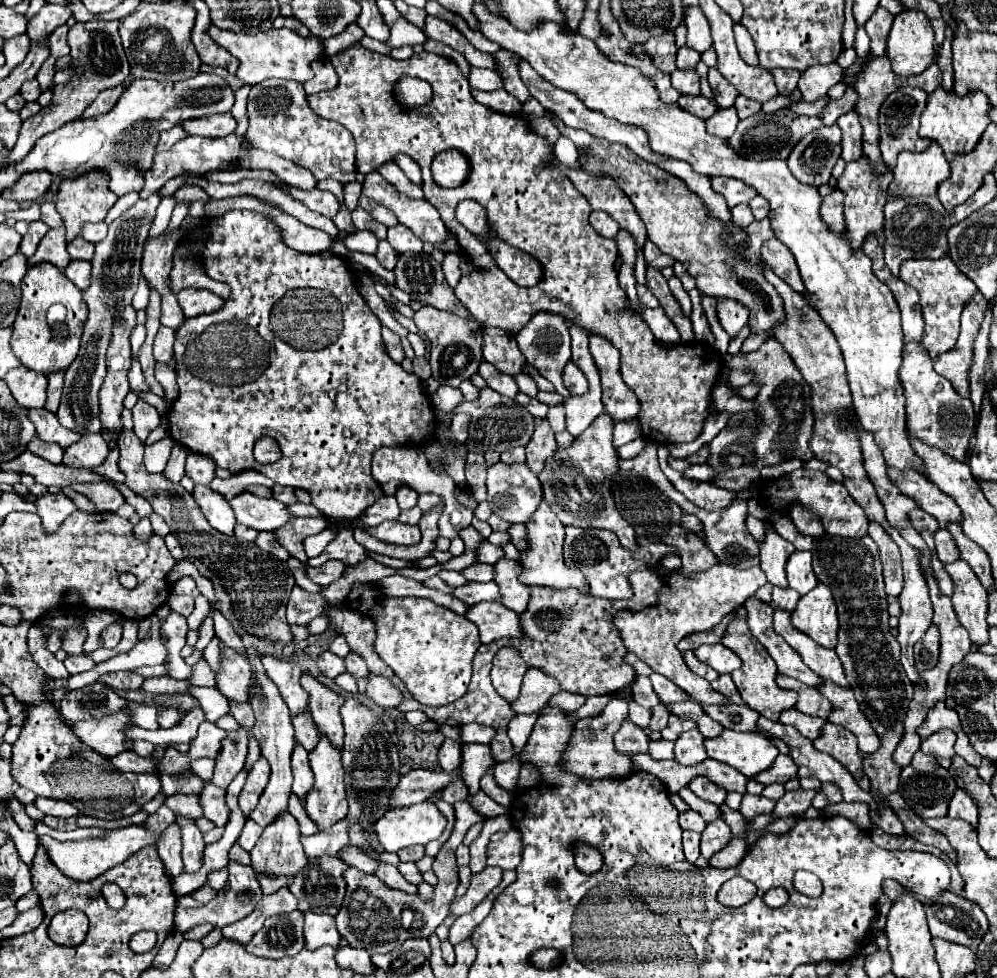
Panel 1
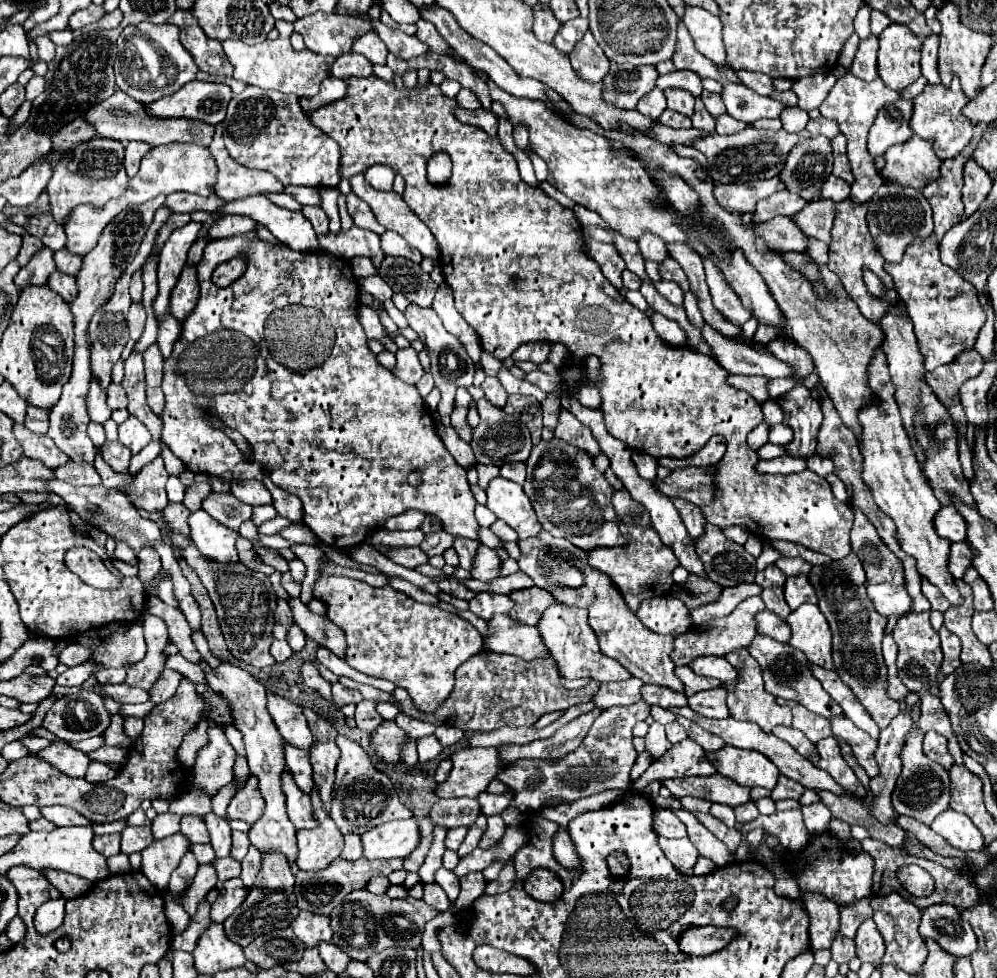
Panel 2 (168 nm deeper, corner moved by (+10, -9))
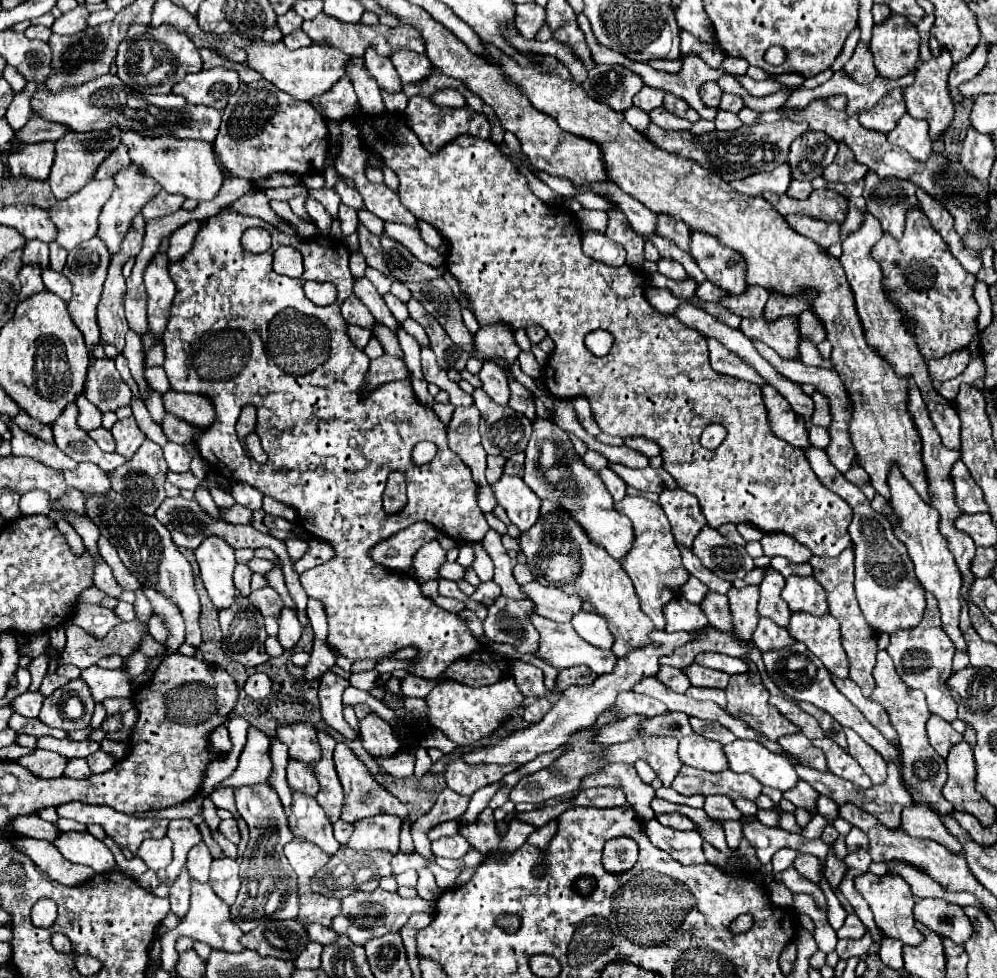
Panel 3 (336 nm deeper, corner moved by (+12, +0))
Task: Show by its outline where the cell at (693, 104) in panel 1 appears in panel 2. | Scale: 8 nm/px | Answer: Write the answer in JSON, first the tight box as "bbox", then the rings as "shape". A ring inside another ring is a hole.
{"bbox":[659,110,691,128],"shape":[[[665,110],[659,116],[659,122],[665,126],[671,126],[671,128],[691,128],[691,120],[679,112],[673,112],[673,110]]]}

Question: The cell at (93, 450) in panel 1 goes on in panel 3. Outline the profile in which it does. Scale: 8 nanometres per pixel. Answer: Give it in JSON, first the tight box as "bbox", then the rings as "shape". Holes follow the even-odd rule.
{"bbox":[61,463,111,495],"shape":[[[79,463],[77,469],[73,471],[61,471],[65,475],[65,481],[79,489],[79,491],[87,491],[87,493],[95,493],[95,495],[103,495],[111,489],[107,473],[101,471],[97,465],[93,463]]]}

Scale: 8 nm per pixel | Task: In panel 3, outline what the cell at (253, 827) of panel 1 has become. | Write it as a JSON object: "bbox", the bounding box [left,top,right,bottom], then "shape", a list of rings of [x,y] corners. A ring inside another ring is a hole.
{"bbox":[219,817,239,845],"shape":[[[231,817],[231,819],[227,819],[227,821],[221,821],[221,825],[219,825],[219,831],[229,839],[229,841],[233,841],[235,845],[239,843],[239,827],[237,827],[237,821]]]}

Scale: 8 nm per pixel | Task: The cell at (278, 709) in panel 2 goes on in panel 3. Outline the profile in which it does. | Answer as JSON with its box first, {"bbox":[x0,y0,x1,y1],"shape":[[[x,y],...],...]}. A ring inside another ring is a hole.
{"bbox":[277,721,321,765],"shape":[[[299,721],[291,725],[279,725],[277,739],[281,739],[289,747],[291,759],[299,759],[307,765],[321,759],[321,747],[315,735],[315,727],[311,723]]]}

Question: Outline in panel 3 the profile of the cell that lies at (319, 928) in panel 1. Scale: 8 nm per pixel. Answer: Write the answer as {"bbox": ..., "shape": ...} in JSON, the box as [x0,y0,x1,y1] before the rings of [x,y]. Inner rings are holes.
{"bbox":[297,891,339,927],"shape":[[[303,891],[301,893],[301,909],[299,909],[299,917],[297,921],[301,921],[303,925],[311,925],[311,923],[319,923],[323,927],[331,925],[331,919],[339,913],[339,899],[327,899],[323,895],[311,893],[311,891]]]}

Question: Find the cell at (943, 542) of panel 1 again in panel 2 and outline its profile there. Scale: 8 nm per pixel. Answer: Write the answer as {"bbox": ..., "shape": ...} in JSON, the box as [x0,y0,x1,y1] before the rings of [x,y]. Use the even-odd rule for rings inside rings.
{"bbox":[951,542,975,580],"shape":[[[955,542],[951,544],[951,574],[957,580],[963,580],[967,568],[971,568],[973,564],[973,556],[975,552],[971,548],[967,548],[965,542]]]}

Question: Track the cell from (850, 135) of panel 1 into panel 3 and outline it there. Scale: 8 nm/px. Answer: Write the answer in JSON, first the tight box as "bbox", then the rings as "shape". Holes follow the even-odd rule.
{"bbox":[823,143,869,183],"shape":[[[839,143],[839,151],[835,161],[823,171],[823,179],[827,183],[855,183],[857,179],[865,177],[869,169],[853,159],[853,153],[845,143]]]}

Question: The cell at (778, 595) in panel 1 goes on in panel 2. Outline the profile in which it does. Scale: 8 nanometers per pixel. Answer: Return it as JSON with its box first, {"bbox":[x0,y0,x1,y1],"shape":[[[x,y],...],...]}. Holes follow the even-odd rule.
{"bbox":[755,610,791,644],"shape":[[[763,610],[763,612],[759,612],[759,616],[755,616],[755,620],[757,620],[757,634],[769,636],[769,638],[773,638],[777,642],[783,642],[783,644],[789,642],[791,630],[789,630],[787,622],[779,620],[773,612]]]}

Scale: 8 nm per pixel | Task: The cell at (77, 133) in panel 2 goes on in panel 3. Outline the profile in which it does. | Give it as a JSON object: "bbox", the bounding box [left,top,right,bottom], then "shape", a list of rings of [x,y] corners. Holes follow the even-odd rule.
{"bbox":[15,119,69,143],"shape":[[[29,119],[29,123],[15,135],[23,143],[43,143],[43,141],[57,141],[67,133],[69,127],[61,127],[61,123],[47,123],[47,119]]]}

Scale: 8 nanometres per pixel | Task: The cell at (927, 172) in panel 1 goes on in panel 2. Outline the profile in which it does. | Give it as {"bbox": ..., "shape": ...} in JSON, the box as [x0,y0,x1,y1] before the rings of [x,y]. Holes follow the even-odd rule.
{"bbox":[883,136,941,188],"shape":[[[911,136],[903,144],[895,144],[885,152],[883,176],[889,184],[907,188],[923,188],[939,178],[941,160],[933,152],[933,140]]]}

